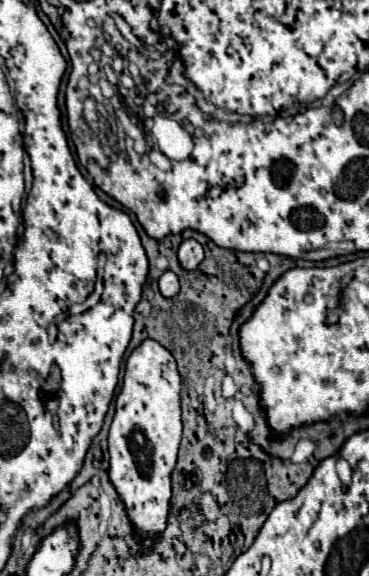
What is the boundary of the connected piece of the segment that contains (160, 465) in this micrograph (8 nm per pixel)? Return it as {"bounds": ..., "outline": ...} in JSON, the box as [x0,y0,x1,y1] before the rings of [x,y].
{"bounds":[108,339,182,549],"outline":[[[154,339],[142,341],[126,363],[124,383],[116,397],[116,415],[108,435],[108,449],[110,479],[144,549],[148,549],[154,537],[166,529],[172,489],[170,473],[174,471],[182,437],[180,389],[182,381],[172,353]]]}

